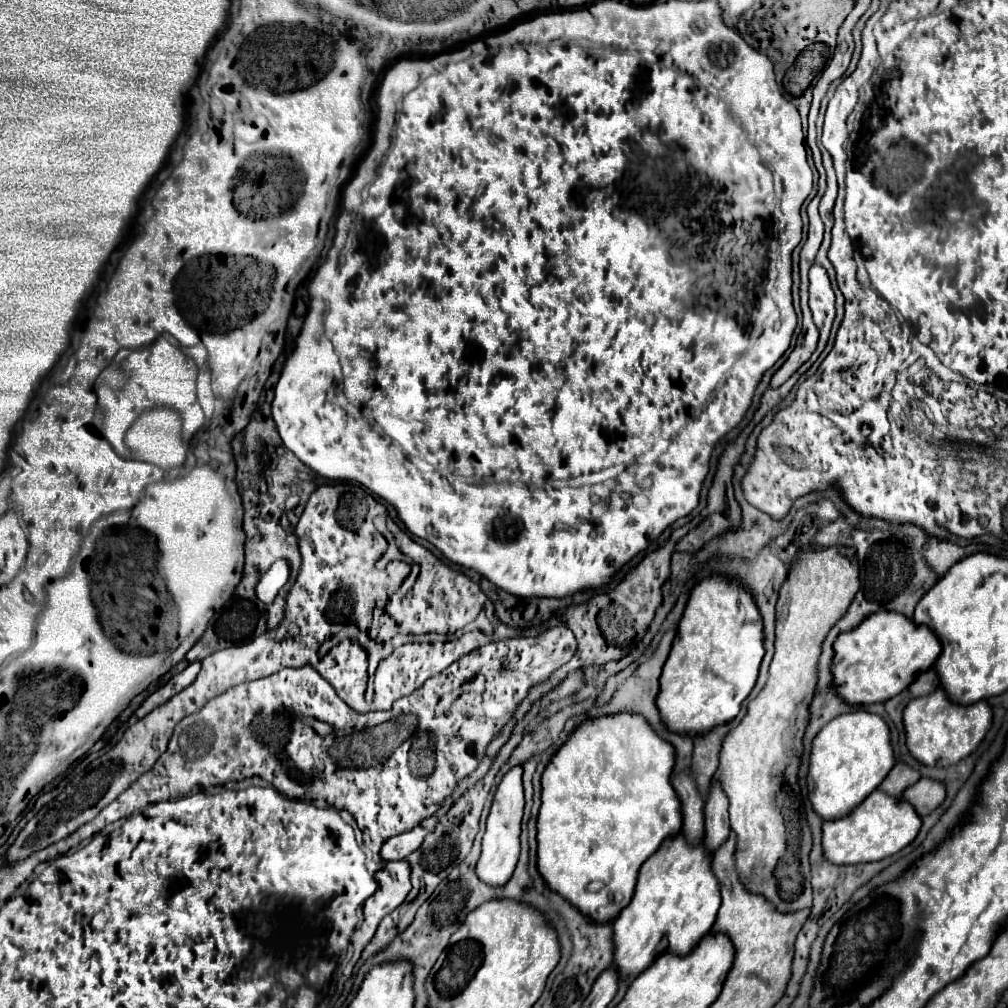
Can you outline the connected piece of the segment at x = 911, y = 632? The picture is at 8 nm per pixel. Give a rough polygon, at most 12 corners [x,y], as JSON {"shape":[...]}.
{"shape":[[893,611],[841,633],[831,673],[853,705],[899,695],[941,653]]}

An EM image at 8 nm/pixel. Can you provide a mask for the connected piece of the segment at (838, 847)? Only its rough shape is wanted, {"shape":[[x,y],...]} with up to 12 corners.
{"shape":[[873,791],[823,823],[835,865],[881,861],[907,847],[921,817]]}

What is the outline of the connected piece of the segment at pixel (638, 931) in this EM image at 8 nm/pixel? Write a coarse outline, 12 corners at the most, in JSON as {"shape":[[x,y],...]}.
{"shape":[[679,831],[641,865],[613,921],[637,977],[687,955],[721,905],[713,857]]}

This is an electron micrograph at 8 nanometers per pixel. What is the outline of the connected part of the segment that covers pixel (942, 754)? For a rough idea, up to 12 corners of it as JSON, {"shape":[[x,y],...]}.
{"shape":[[945,689],[903,711],[907,747],[929,767],[969,757],[991,729],[987,701]]}

